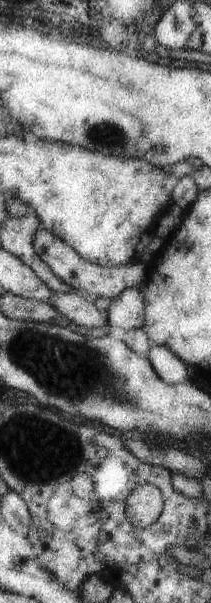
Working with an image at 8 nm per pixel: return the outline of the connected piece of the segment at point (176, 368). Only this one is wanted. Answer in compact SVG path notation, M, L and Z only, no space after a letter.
M150 345L147 358L161 381L173 384L189 380L182 360L171 354L167 347Z

